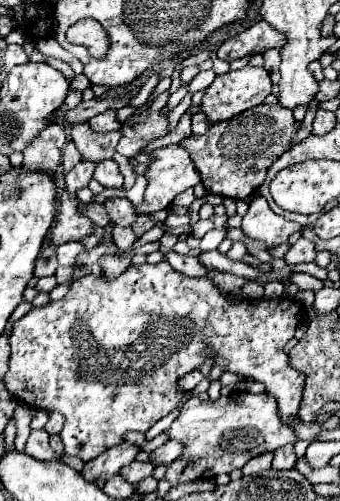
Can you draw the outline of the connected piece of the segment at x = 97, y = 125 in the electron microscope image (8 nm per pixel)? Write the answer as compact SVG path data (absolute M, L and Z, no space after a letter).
M116 111L100 113L100 115L92 117L88 123L94 131L118 131L122 127L122 123L118 123L118 119L116 119Z

